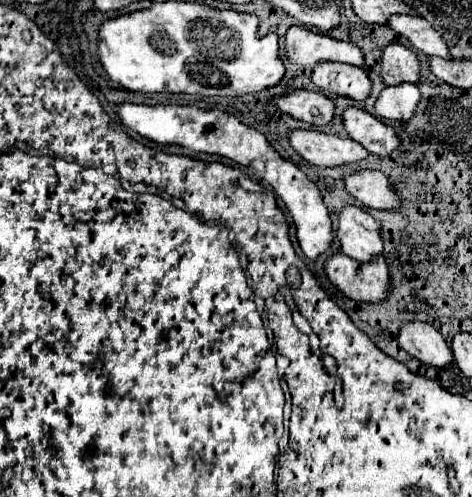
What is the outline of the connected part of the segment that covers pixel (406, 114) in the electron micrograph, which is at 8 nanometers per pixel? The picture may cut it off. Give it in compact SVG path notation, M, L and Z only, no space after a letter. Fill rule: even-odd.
M407 83L397 87L385 87L375 103L375 111L379 117L389 121L409 121L415 115L419 99L421 91L417 89L417 85Z

